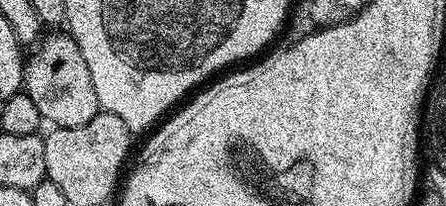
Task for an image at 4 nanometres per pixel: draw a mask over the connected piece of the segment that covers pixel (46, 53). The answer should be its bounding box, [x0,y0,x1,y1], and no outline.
[24,30,100,128]

